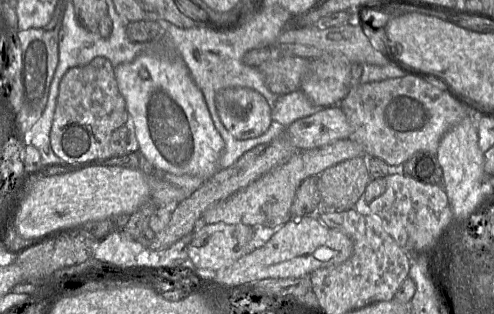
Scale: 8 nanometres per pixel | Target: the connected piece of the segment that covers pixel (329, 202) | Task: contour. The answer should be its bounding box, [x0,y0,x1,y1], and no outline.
[317,155,370,210]

